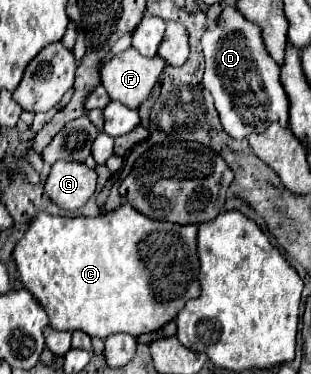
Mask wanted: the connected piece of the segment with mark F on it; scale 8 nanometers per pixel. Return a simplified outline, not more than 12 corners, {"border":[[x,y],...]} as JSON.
{"border":[[134,47],[100,69],[112,101],[138,109],[166,61]]}

